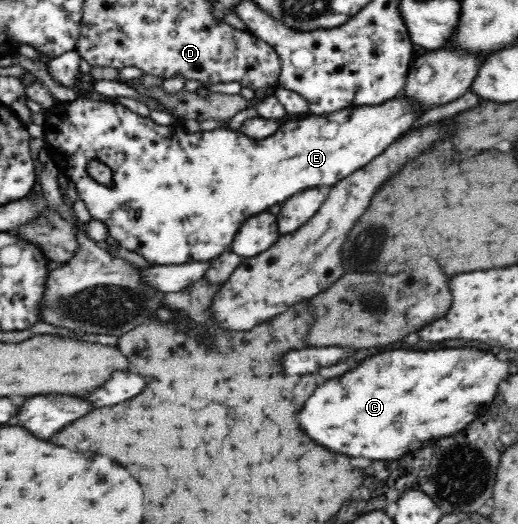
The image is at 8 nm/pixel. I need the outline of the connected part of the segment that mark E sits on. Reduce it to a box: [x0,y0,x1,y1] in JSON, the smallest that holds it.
[42,92,428,265]

